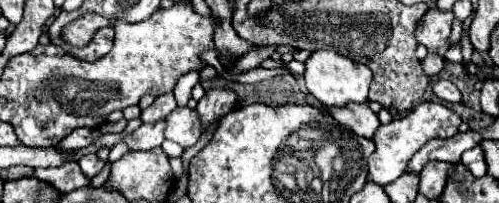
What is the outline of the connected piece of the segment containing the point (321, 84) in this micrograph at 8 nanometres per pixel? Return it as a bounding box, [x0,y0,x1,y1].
[304,49,372,107]

